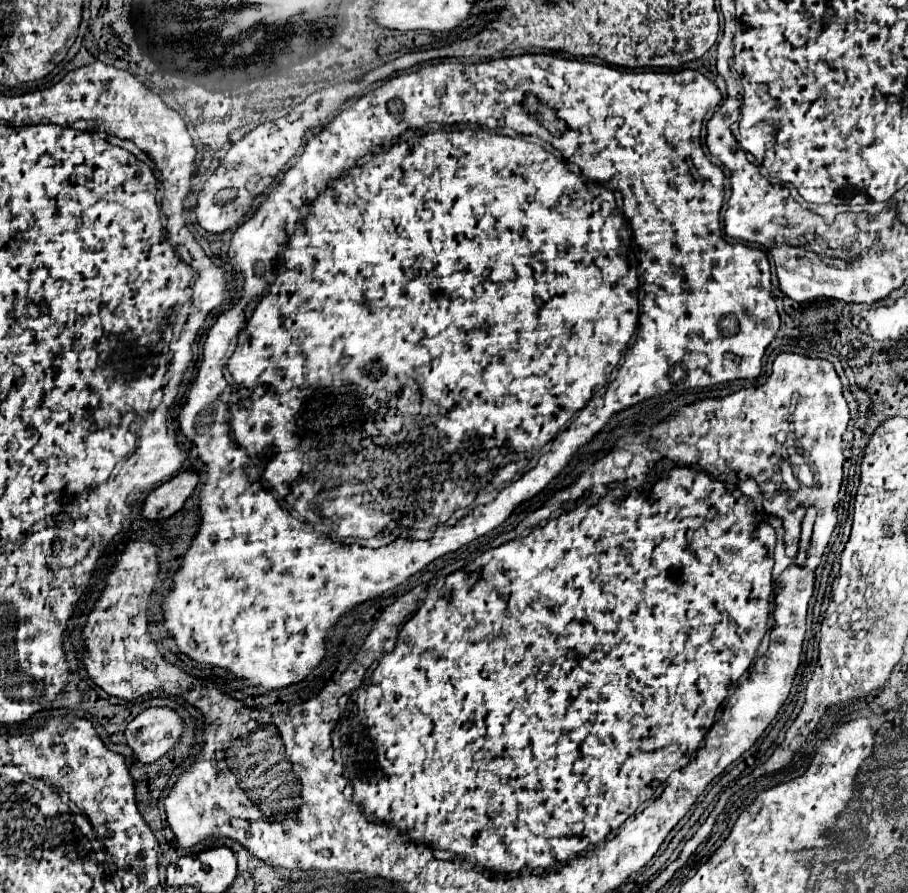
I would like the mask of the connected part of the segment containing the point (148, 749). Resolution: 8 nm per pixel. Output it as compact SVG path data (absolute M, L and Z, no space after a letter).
M155 706L145 708L129 722L125 738L135 752L135 758L149 764L169 754L181 740L183 730L185 722L175 710L167 706Z

